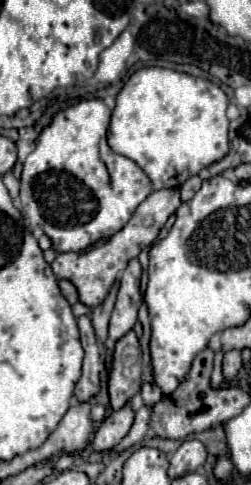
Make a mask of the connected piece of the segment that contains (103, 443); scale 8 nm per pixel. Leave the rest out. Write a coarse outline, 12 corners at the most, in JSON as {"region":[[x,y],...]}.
{"region":[[132,402],[104,418],[94,448],[112,450],[134,422]]}

